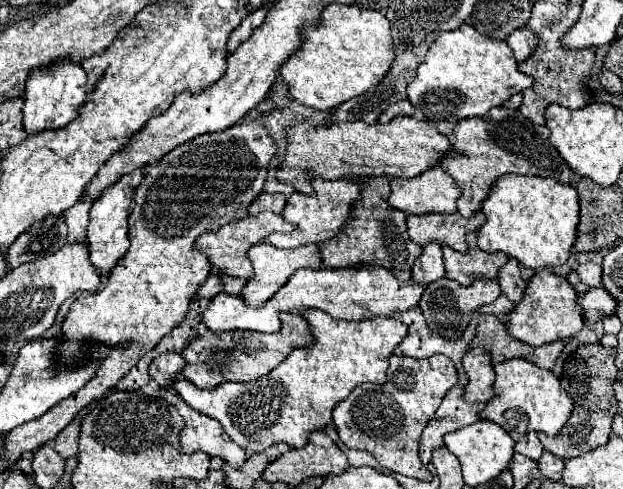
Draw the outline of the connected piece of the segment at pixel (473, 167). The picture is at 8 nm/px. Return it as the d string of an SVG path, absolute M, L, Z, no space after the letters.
M494 107L482 117L466 117L456 123L452 131L452 147L458 155L444 157L440 167L454 177L456 185L460 185L460 201L458 213L462 217L470 217L480 209L480 203L486 199L490 185L504 173L520 173L520 175L540 175L554 177L560 183L572 183L574 173L564 163L556 147L548 141L548 127L534 125L522 113L506 107Z

